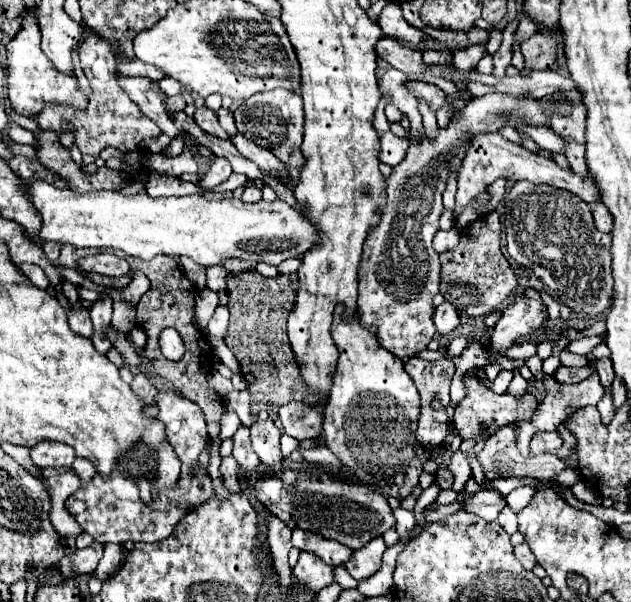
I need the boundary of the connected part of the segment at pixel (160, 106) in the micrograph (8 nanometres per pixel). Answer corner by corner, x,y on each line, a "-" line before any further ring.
118,74
118,84
130,96
130,100
136,102
138,108
162,128
164,134
168,134
170,138
176,138
180,134
180,128
176,128
168,114
164,112
164,100
150,78

